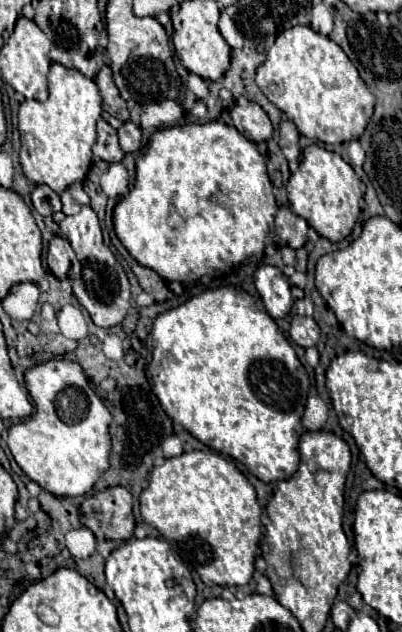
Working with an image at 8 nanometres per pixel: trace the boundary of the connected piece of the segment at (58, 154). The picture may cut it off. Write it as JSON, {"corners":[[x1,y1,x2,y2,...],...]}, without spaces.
{"corners":[[53,62,51,72,49,72,49,98,45,102,27,100,19,106,19,116,17,116,19,118,19,134,21,134,19,160,21,160,23,174,35,184,47,184,57,194,61,194,67,186,71,186,75,182,83,182,89,172,91,158,93,158,91,148,97,140,95,122,99,120,99,116,101,116,101,96,99,96,95,82,85,78,79,70,63,68,61,64]]}

